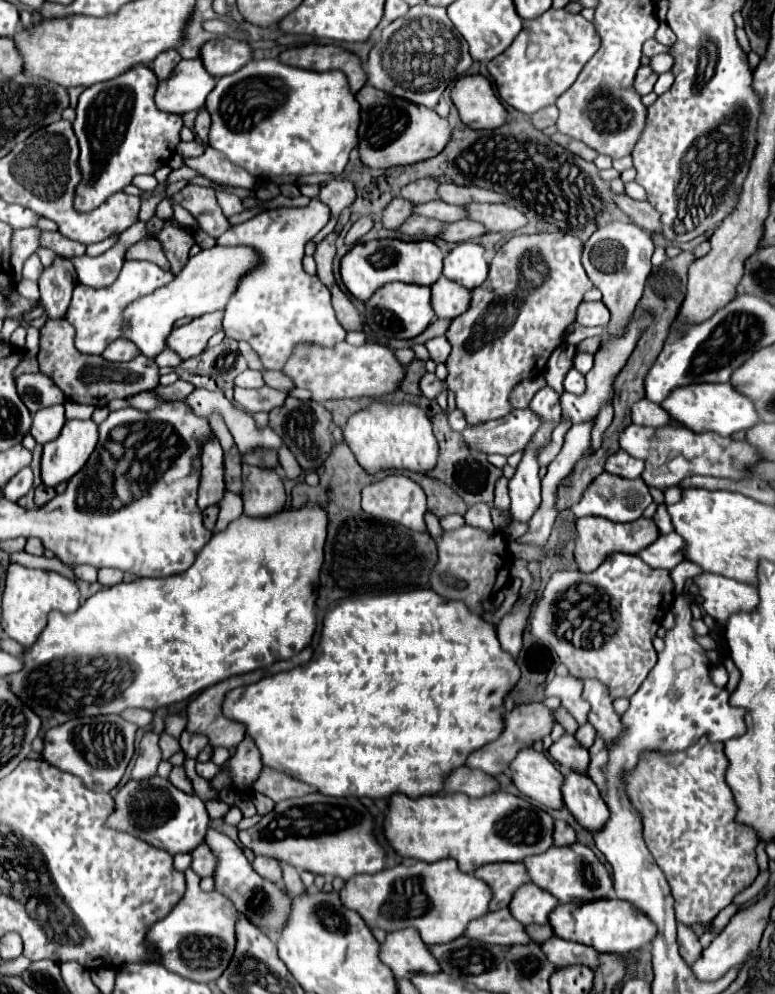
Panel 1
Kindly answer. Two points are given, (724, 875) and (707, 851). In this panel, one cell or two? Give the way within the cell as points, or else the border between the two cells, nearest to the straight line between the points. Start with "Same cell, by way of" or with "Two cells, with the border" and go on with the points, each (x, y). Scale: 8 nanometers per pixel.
Same cell, by way of (728, 866)

